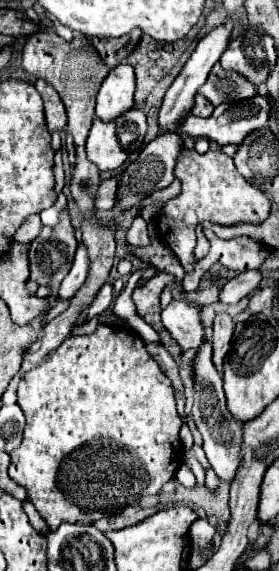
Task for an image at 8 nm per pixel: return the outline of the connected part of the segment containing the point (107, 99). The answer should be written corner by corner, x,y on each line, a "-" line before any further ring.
129,64
115,66
103,80
97,96
97,118
109,122
133,108
135,94
135,74

